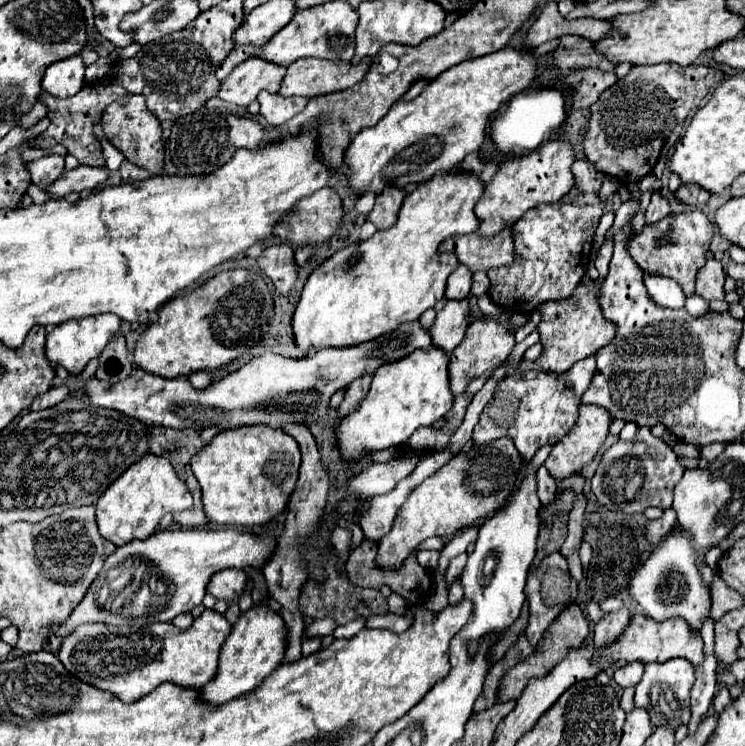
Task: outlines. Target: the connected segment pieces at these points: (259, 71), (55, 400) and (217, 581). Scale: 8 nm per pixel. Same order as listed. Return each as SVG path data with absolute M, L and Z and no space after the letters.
M250 57L234 67L232 73L222 81L218 97L234 105L250 105L262 89L266 89L268 93L276 93L280 89L284 73L286 67Z
M52 387L50 391L38 395L32 405L30 405L30 411L42 411L42 409L48 409L48 407L54 407L58 405L60 401L64 401L68 397L68 387Z
M224 569L222 573L216 573L210 579L208 593L214 595L216 599L224 599L228 603L240 599L248 585L248 575L242 569Z

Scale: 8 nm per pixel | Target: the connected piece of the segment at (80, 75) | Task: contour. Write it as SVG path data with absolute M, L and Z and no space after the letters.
M80 55L52 63L42 77L42 89L60 99L76 95L82 87L84 87L84 63Z

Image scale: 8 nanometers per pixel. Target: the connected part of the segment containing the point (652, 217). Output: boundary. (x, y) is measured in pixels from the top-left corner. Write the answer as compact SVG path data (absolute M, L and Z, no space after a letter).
M656 191L656 193L652 195L652 201L650 201L648 209L646 209L646 225L658 223L658 221L664 219L668 213L670 213L670 203Z

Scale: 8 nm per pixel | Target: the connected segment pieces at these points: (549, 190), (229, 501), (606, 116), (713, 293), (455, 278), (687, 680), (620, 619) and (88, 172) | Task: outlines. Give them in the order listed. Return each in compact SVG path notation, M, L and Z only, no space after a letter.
M548 141L538 149L530 151L528 155L504 161L492 177L492 181L484 183L484 193L474 207L474 213L480 221L480 237L490 239L498 235L502 229L514 225L518 217L522 217L528 209L534 209L542 203L560 201L574 187L574 175L570 171L574 161L574 149L568 141Z
M268 425L224 429L192 457L192 471L202 489L208 523L230 527L264 525L278 517L294 491L298 469L298 443L282 429L270 429Z
M658 63L658 65L640 65L632 67L630 73L616 81L616 85L608 87L604 93L600 93L598 101L590 107L590 121L584 135L584 153L590 163L596 165L596 169L604 175L610 175L618 179L620 183L636 183L644 175L652 173L660 149L668 135L672 133L676 123L682 123L690 111L694 111L708 93L722 81L724 73L706 67L706 65L688 65L680 67L674 63Z
M708 259L706 265L698 269L696 293L706 301L724 299L724 269L722 269L720 261Z
M458 265L454 273L448 277L448 289L446 299L466 299L470 295L472 287L472 273L464 265Z
M670 659L666 663L646 663L644 675L636 685L634 705L642 707L650 713L650 721L654 727L658 725L674 725L690 721L690 687L694 683L694 667L684 659Z
M620 609L620 611L612 611L612 613L604 613L604 617L596 623L594 627L594 645L598 647L604 647L604 645L610 645L628 625L630 621L630 613L628 609Z
M80 165L72 171L62 171L58 175L58 179L54 183L50 183L44 191L54 197L54 199L60 199L72 191L80 193L84 189L96 189L100 185L104 185L108 177L108 169L106 167L86 167L86 165Z

